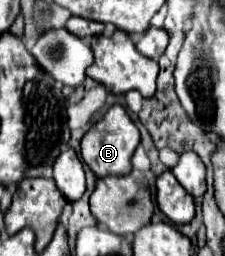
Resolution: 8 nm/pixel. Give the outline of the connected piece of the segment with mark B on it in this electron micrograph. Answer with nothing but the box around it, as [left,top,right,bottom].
[82,104,140,178]

